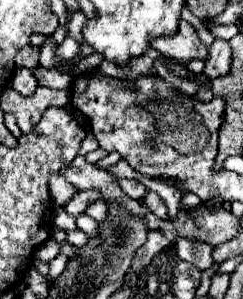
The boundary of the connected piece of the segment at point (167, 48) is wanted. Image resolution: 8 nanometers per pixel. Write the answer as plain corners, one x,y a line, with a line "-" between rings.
181,21
179,23
179,31
173,37
159,37
153,39
153,49
157,49
163,57
187,65
193,59
207,59
207,47
199,41
197,31
187,23

